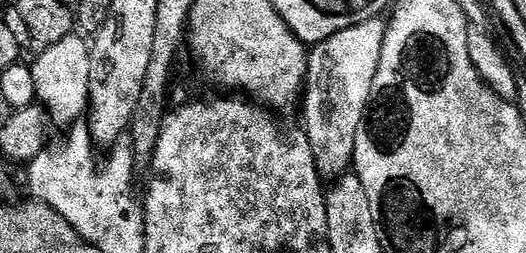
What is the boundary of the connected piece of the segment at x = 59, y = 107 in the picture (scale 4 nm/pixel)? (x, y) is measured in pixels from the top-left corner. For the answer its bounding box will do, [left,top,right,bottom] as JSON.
[31,34,92,125]

